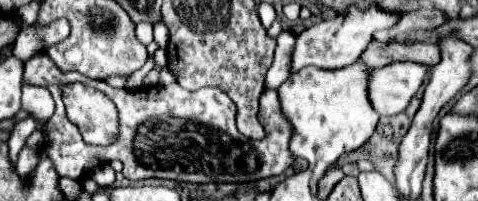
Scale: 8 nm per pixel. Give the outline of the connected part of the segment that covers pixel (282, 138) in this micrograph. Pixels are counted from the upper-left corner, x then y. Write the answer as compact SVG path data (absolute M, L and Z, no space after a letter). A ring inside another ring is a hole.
M35 54L26 61L24 67L24 82L22 86L42 86L50 90L54 102L56 102L56 112L48 120L48 128L44 128L44 152L48 158L52 158L52 164L56 166L56 172L60 176L68 176L74 180L80 180L80 176L88 176L90 170L94 170L98 164L108 164L112 160L120 160L124 164L124 176L128 180L144 180L144 178L170 178L178 182L256 182L260 178L276 176L282 174L288 166L292 166L294 156L288 150L288 140L292 134L292 128L288 120L280 112L280 102L276 90L266 90L266 100L268 100L268 136L264 140L248 140L242 138L242 134L236 128L236 108L234 102L220 90L220 88L202 88L196 92L184 90L178 82L172 84L158 84L158 86L144 86L140 90L127 90L126 88L112 88L106 82L100 80L90 80L90 78L78 73L64 73L48 58L48 54ZM80 82L88 86L94 86L102 90L118 108L120 116L120 132L116 136L114 144L108 146L90 146L84 142L80 130L76 124L68 120L65 107L62 102L62 87L69 83Z

